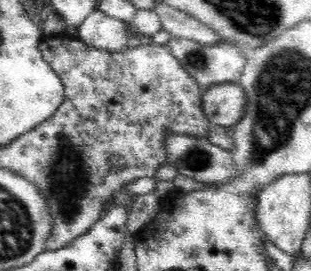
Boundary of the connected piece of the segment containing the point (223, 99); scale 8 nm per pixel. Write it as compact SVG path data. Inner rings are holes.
M238 83L218 84L203 90L206 118L218 126L234 126L246 110L247 97Z

